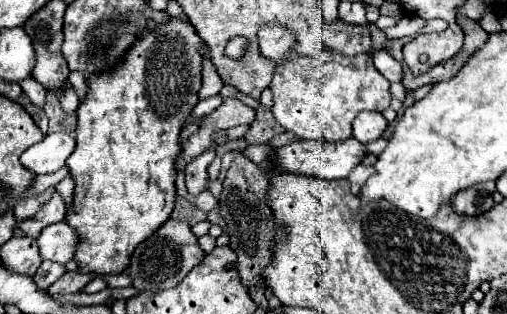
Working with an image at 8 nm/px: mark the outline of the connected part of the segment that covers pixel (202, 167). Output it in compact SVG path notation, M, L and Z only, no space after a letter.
M215 148L213 150L207 150L205 154L199 154L199 158L193 158L189 164L187 164L187 170L185 170L185 176L187 176L187 190L189 194L199 194L201 190L207 188L207 168L209 164L215 160L217 152Z

